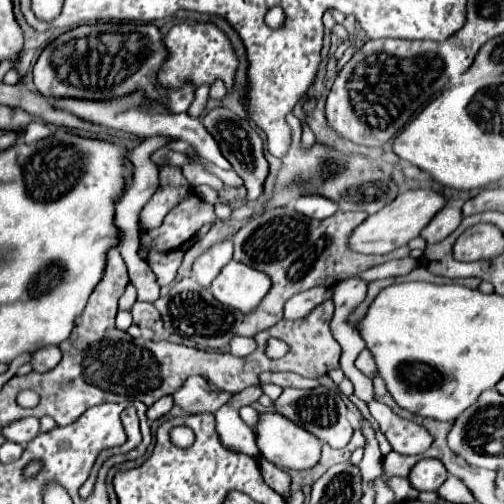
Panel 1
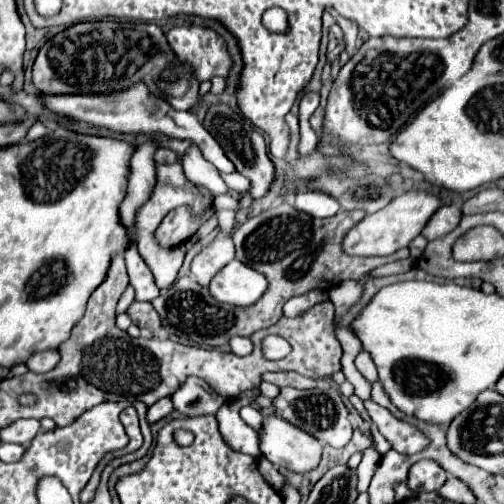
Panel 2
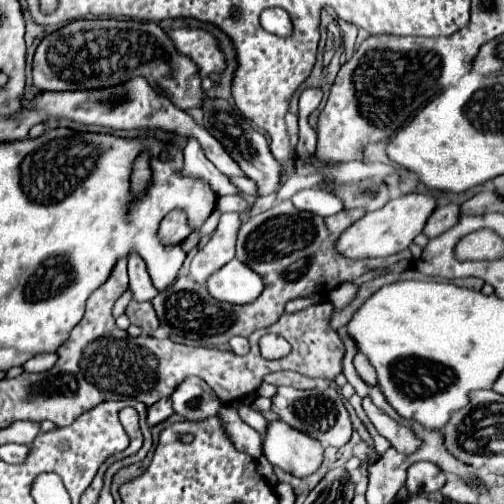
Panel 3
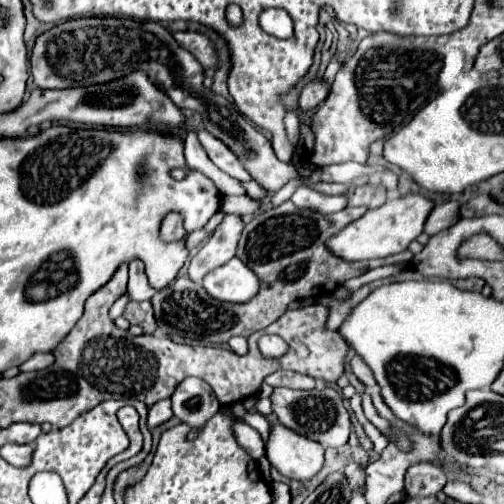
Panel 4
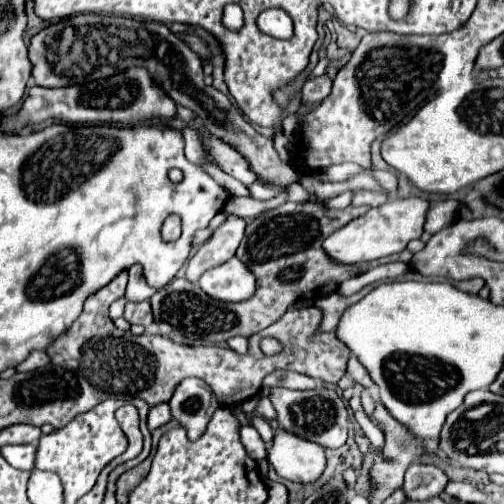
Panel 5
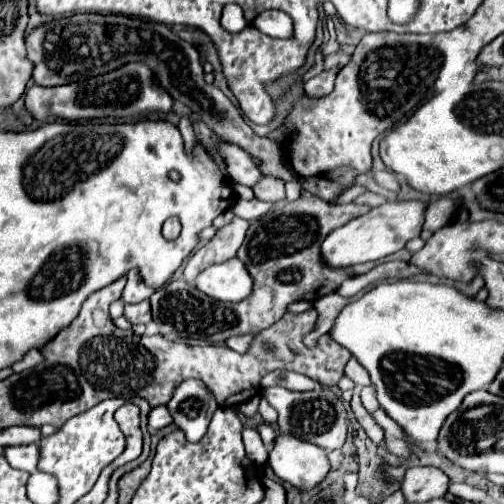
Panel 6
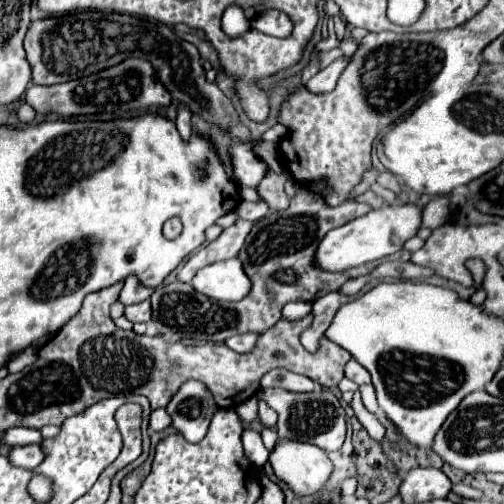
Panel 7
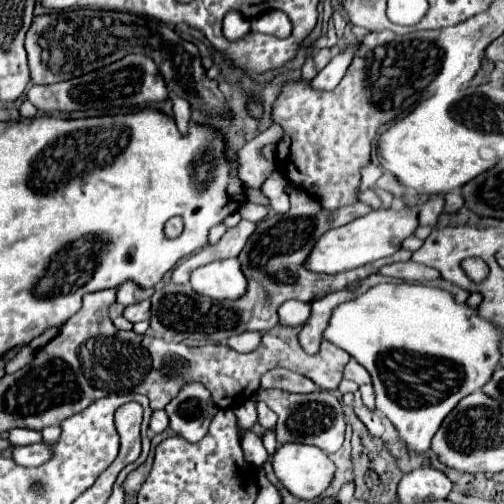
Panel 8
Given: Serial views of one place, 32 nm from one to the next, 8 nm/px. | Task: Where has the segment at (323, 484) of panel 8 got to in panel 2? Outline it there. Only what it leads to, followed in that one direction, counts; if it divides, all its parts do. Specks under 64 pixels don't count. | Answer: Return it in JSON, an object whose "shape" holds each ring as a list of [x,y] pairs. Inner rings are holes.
{"shape":[[[266,416],[260,428],[260,452],[276,468],[308,472],[318,466],[322,444],[280,416]]]}

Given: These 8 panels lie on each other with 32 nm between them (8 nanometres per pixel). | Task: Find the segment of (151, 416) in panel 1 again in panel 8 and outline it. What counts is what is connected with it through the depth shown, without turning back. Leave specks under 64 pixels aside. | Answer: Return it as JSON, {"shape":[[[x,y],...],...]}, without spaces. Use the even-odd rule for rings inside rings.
{"shape":[[[156,410],[152,412],[152,420],[150,420],[150,434],[160,434],[168,428],[168,414],[164,410]]]}

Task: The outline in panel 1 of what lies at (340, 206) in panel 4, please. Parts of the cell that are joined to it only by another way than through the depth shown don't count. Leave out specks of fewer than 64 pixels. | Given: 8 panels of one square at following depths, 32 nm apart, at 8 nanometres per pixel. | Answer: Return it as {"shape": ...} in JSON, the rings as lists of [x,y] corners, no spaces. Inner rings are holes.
{"shape":[[[300,196],[294,204],[294,210],[316,220],[324,220],[338,212],[338,204],[332,200],[324,200],[322,196]]]}

